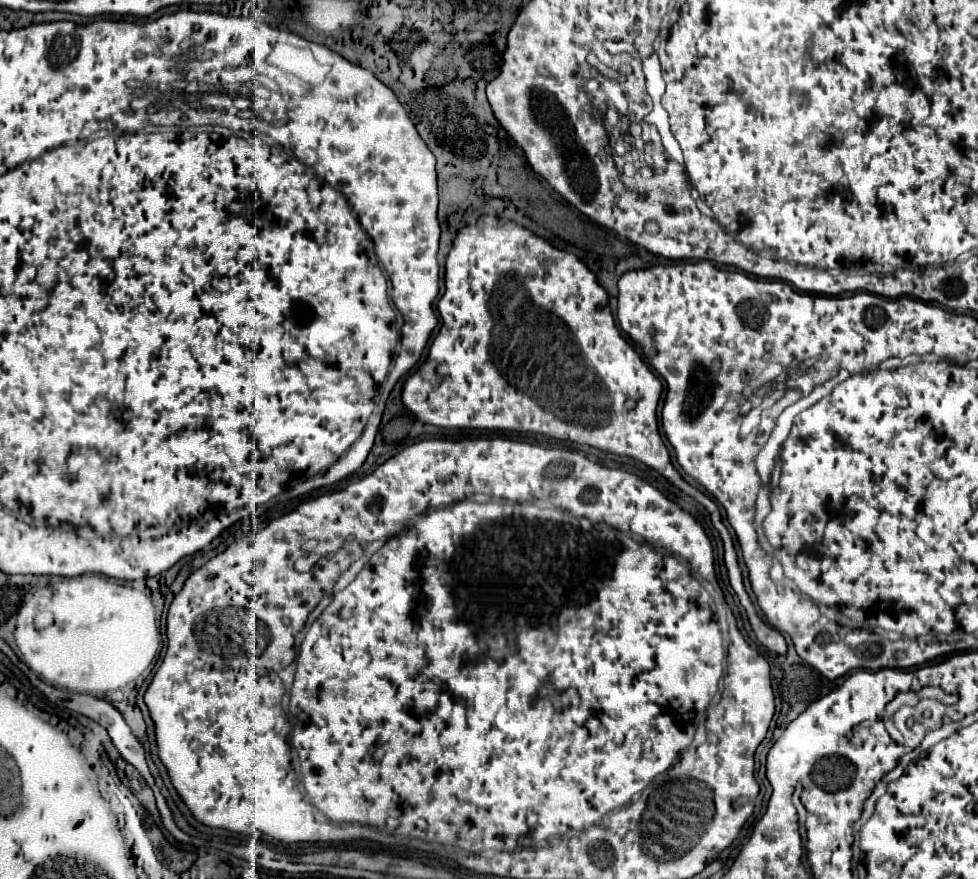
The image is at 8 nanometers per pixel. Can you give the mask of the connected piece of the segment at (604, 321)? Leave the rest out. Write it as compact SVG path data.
M481 215L473 225L465 225L457 231L451 245L451 255L447 255L445 285L447 291L437 303L443 327L429 347L429 357L403 383L401 401L405 409L409 409L421 423L443 429L539 434L633 457L659 471L671 485L699 501L709 511L711 523L719 531L725 545L729 583L747 611L757 641L769 651L785 655L787 643L783 635L759 619L743 587L735 547L727 527L721 523L717 505L705 493L691 487L671 465L669 451L663 445L657 425L657 403L663 391L661 381L651 373L635 347L629 345L617 329L611 317L609 295L605 287L599 285L597 275L577 255L553 247L551 241L535 235L533 231L497 215Z

